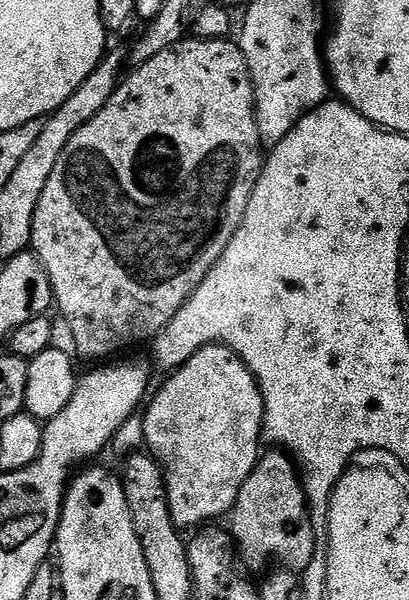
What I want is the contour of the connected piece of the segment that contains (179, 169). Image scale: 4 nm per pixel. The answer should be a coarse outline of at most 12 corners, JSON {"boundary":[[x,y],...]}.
{"boundary":[[235,40],[131,71],[32,223],[92,363],[220,262],[266,160]]}

